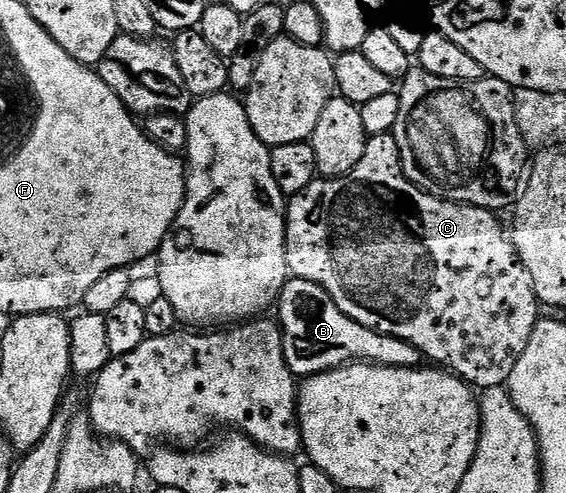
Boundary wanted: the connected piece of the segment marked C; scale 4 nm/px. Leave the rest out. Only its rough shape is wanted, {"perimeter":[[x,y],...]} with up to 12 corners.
{"perimeter":[[395,134],[286,203],[286,265],[476,389],[541,318],[493,212]]}

